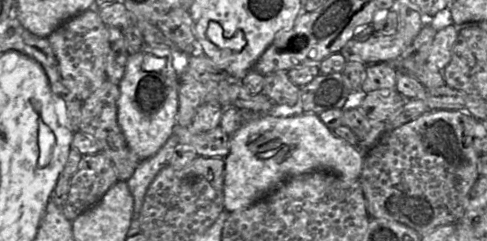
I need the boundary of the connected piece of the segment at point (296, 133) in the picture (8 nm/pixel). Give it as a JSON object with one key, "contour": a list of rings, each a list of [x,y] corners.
{"contour":[[[315,113],[291,117],[259,115],[246,121],[231,137],[224,168],[224,210],[244,209],[264,198],[291,177],[328,170],[344,178],[360,177],[364,153],[336,137]]]}

